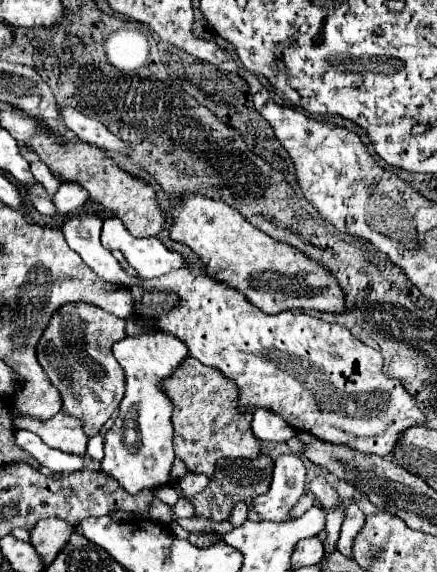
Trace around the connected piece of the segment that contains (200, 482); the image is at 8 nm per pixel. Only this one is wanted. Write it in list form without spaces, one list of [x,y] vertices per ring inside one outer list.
[[[186,473],[182,479],[180,479],[180,487],[184,491],[184,495],[196,495],[200,491],[204,491],[204,487],[208,485],[208,477],[206,475],[198,475],[198,473]]]

